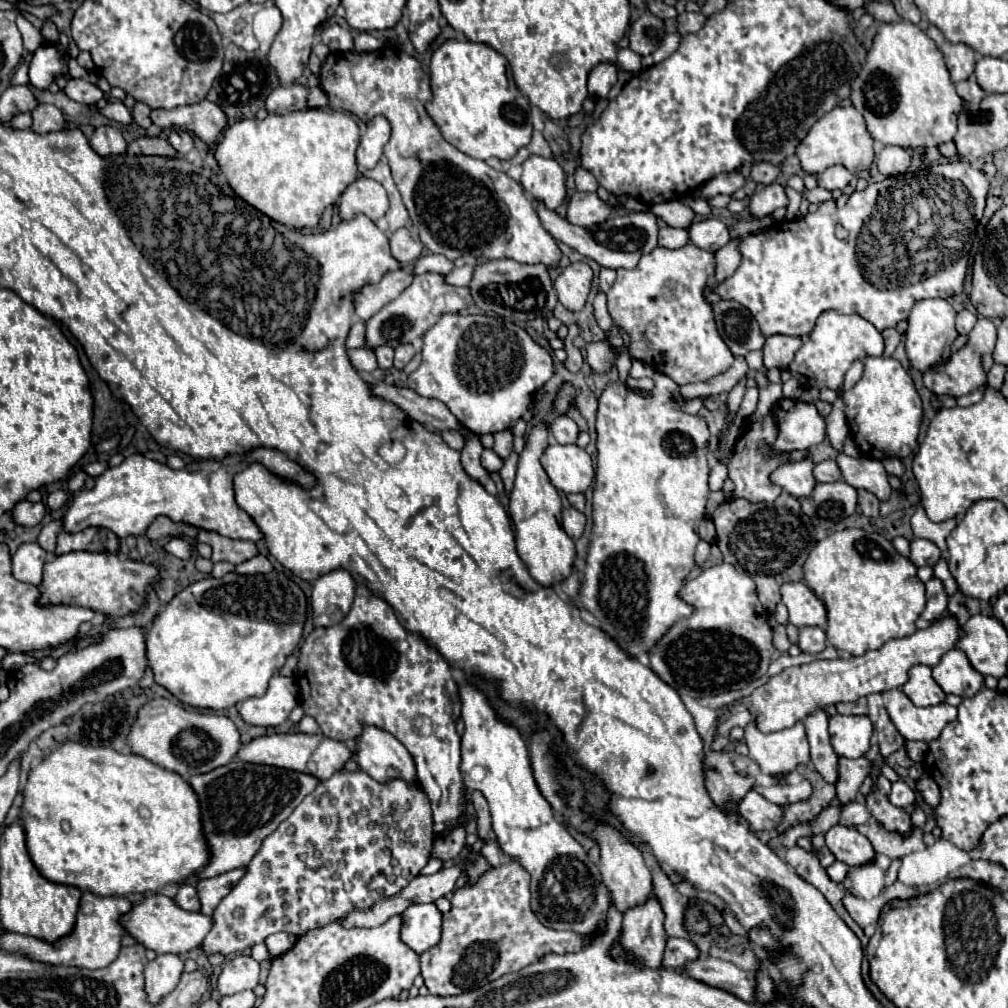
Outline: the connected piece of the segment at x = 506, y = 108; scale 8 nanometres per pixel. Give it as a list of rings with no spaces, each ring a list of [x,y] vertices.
[[[446,41],[432,55],[430,87],[434,99],[426,105],[444,139],[474,159],[512,159],[530,143],[530,103],[508,73],[508,61],[484,43]]]

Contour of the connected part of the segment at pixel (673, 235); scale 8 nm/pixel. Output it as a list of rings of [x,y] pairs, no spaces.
[[[664,227],[660,229],[658,235],[658,245],[668,247],[668,249],[678,249],[690,241],[688,229],[678,229],[678,227]]]

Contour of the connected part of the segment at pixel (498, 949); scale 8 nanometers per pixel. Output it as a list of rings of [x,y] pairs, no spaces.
[[[518,861],[490,867],[482,879],[458,887],[450,899],[452,909],[442,915],[442,939],[420,955],[424,985],[432,995],[450,997],[488,985],[504,973],[538,963],[548,953],[584,949],[584,937],[574,931],[544,927],[530,909],[530,873]]]

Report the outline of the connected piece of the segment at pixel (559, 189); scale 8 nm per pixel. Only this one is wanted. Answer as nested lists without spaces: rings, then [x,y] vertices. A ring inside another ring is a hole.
[[[532,155],[524,161],[522,187],[534,199],[544,201],[548,209],[556,209],[566,199],[566,173],[554,159]]]

